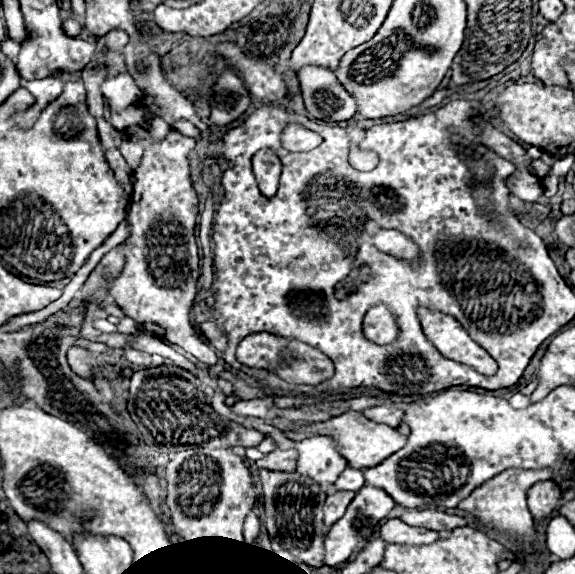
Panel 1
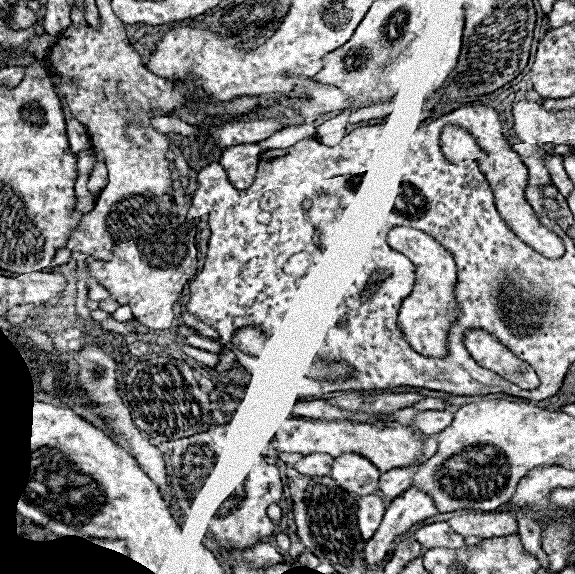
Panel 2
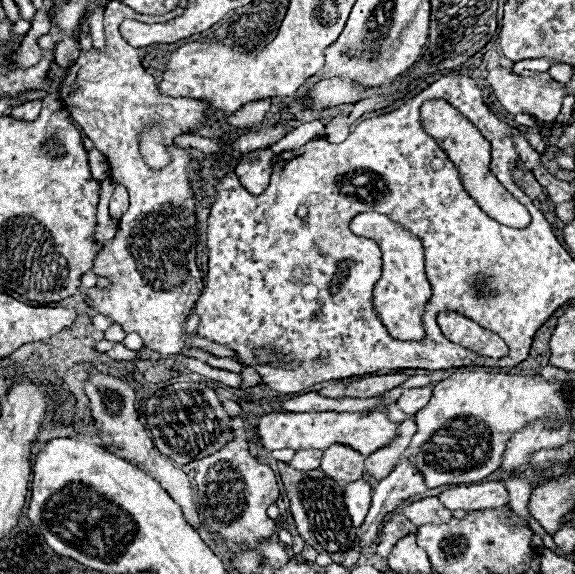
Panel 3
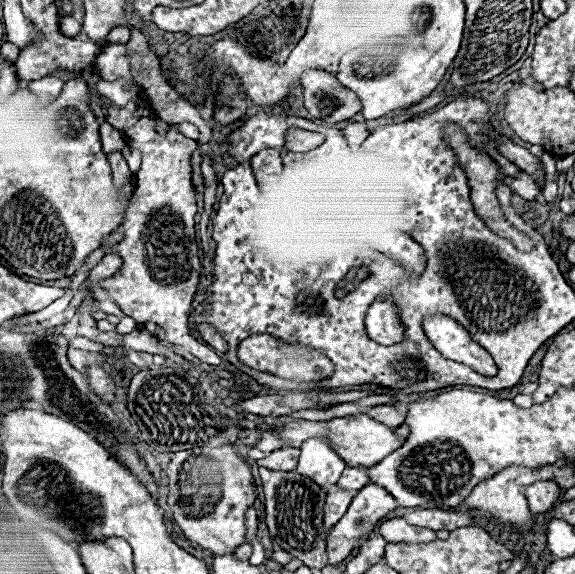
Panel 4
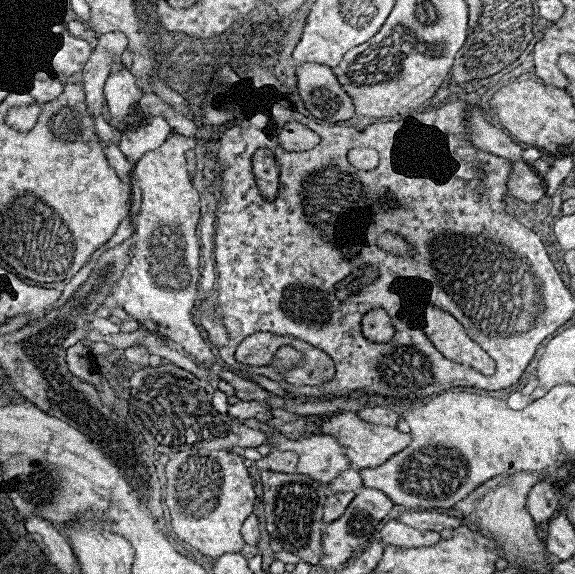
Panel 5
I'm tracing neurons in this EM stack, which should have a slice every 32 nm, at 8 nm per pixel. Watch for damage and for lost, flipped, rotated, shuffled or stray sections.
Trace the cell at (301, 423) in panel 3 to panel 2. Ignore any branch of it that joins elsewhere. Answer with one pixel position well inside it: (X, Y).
(385, 446)

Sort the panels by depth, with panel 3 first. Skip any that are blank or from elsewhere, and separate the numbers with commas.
3, 2, 4, 1, 5

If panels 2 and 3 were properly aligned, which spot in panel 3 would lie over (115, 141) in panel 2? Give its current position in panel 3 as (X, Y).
(134, 164)

